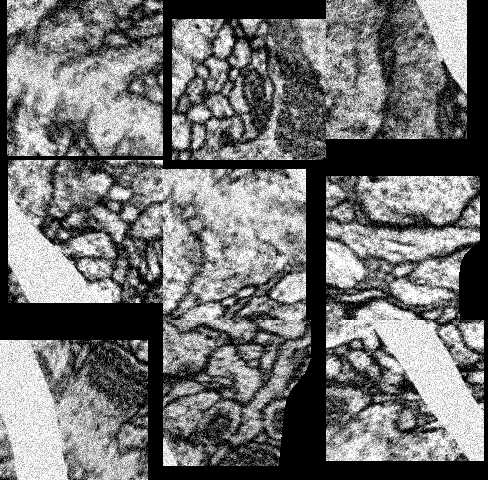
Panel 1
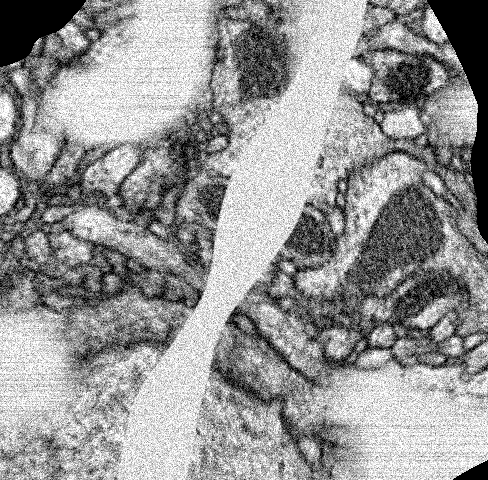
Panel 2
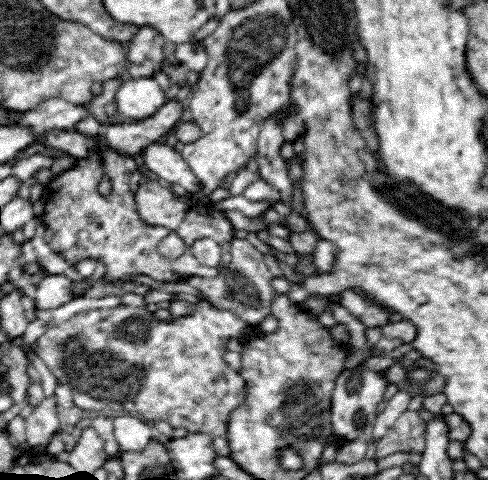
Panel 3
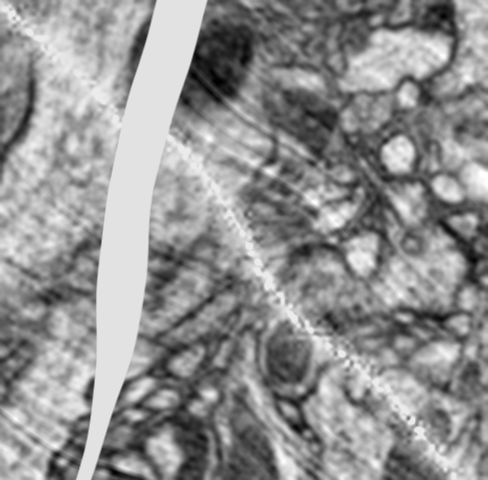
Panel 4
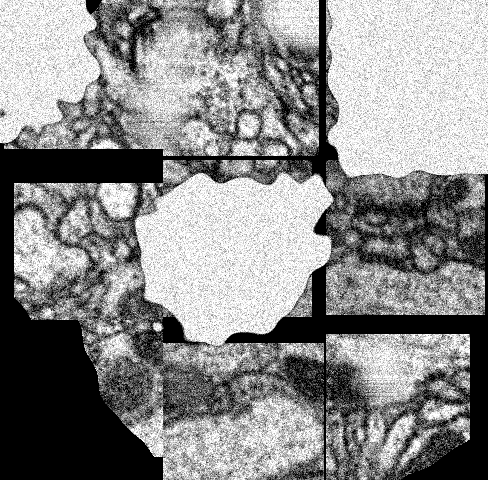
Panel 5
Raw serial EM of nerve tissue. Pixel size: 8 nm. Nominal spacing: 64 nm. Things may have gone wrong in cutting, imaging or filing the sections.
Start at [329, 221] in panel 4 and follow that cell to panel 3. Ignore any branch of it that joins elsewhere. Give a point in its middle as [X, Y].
[161, 159]

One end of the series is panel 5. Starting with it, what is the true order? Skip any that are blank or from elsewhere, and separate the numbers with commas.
5, 3, 4, 2, 1

